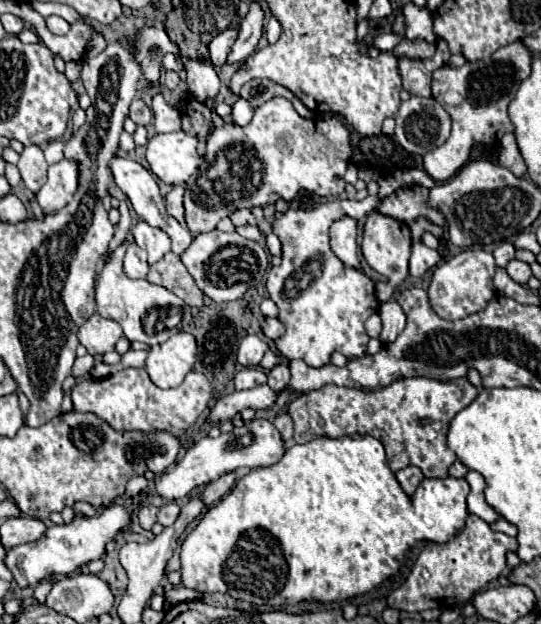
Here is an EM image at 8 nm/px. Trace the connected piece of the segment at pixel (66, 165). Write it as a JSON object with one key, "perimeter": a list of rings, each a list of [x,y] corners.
{"perimeter":[[[63,159],[49,167],[49,179],[37,193],[37,203],[45,213],[59,213],[75,195],[79,169],[75,161]]]}

